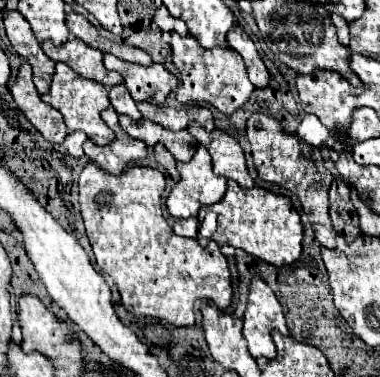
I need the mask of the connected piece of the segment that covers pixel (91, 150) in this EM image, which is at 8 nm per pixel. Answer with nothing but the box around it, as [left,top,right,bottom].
[84,107,146,175]

